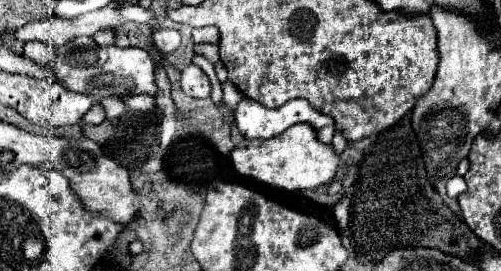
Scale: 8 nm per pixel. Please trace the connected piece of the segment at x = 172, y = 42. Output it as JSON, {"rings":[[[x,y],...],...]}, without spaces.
{"rings":[[[160,29],[154,33],[154,43],[160,47],[162,53],[172,53],[180,45],[180,33],[170,29]]]}

